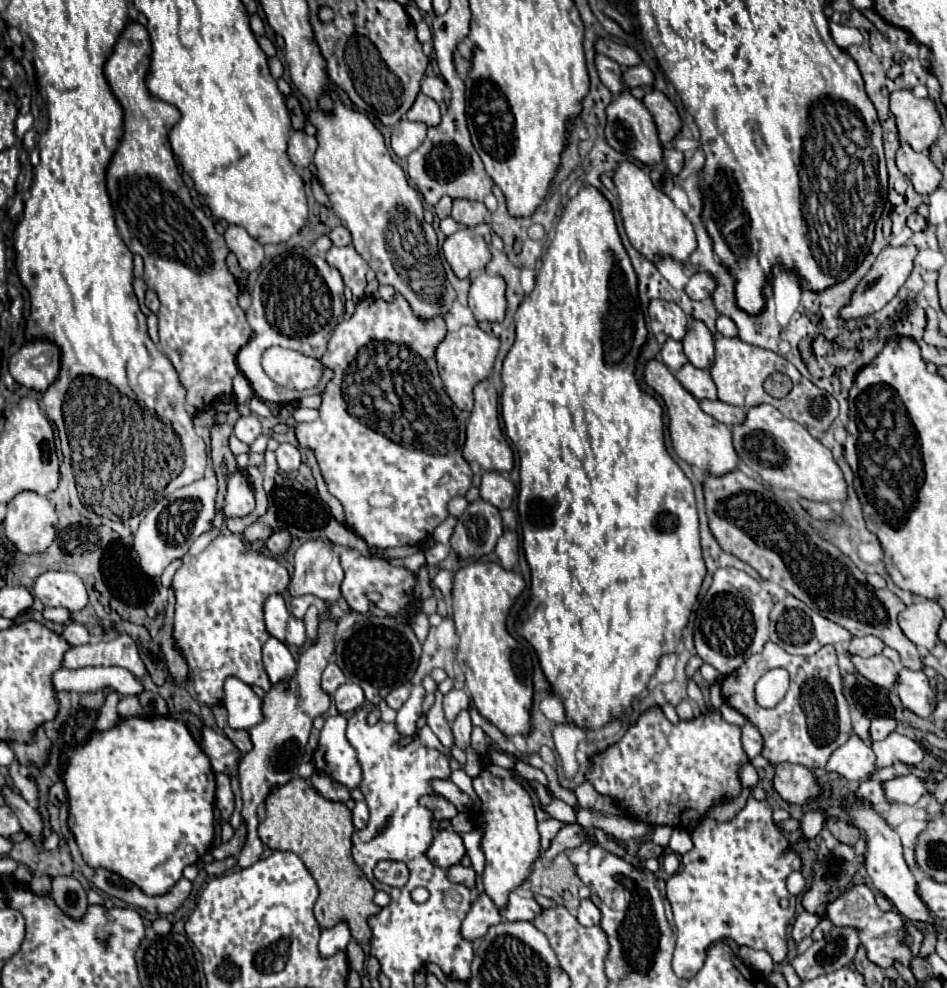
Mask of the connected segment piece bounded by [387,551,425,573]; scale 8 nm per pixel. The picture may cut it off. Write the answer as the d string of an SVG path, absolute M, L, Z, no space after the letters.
M417 551L415 555L411 555L411 557L401 557L401 559L387 559L389 563L393 563L393 565L399 565L399 567L405 567L405 569L409 569L411 573L417 573L417 569L425 563L425 557L423 557L423 551Z

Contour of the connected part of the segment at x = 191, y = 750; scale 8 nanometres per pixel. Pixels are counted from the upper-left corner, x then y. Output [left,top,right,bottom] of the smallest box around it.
[61,717,215,895]

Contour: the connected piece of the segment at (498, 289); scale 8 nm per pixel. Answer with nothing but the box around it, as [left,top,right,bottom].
[469,273,505,321]

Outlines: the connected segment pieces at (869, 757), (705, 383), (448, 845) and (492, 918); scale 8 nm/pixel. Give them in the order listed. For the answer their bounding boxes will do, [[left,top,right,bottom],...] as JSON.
[[825,733,875,781],[675,363,717,399],[425,829,465,869],[461,885,501,941]]

